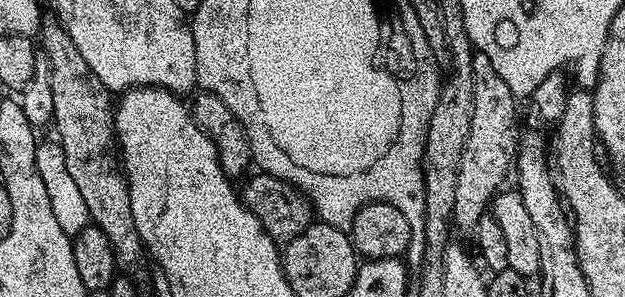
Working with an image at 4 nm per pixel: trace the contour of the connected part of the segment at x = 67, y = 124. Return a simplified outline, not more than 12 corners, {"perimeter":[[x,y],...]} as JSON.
{"perimeter":[[61,21],[41,25],[55,137],[117,267],[146,262],[113,95]]}

